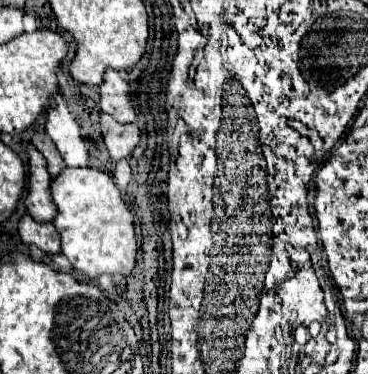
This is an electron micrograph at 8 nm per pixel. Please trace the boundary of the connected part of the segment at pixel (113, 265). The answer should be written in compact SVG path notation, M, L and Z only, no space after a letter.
M66 167L60 175L52 177L50 193L58 211L52 223L60 233L62 253L72 267L90 279L96 279L100 273L130 275L138 249L134 217L110 175L92 167Z

